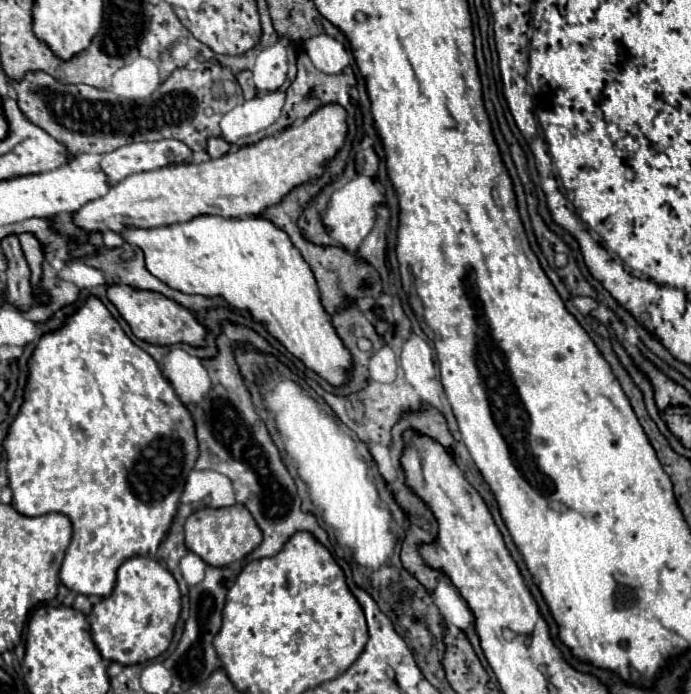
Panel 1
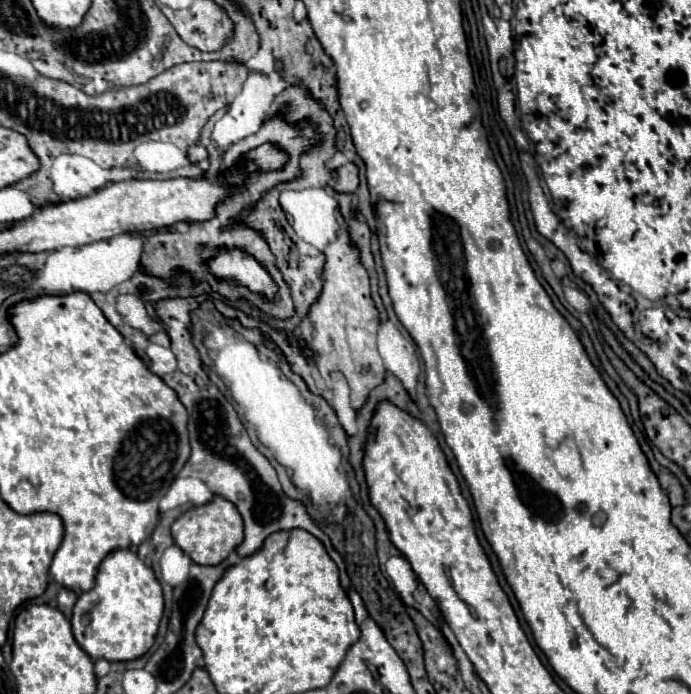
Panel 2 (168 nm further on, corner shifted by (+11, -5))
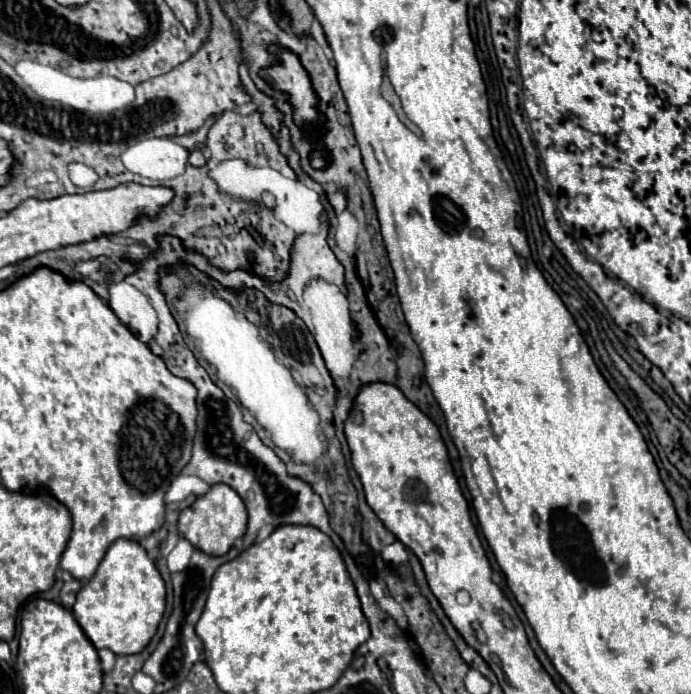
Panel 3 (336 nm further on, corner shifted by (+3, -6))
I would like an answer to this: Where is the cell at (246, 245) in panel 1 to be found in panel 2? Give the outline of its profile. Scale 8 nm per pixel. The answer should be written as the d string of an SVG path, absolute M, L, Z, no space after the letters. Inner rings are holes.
M219 246L215 256L205 260L209 272L227 282L235 282L255 294L265 296L269 302L275 300L277 296L277 284L269 270L249 252L241 248L229 248L229 246Z

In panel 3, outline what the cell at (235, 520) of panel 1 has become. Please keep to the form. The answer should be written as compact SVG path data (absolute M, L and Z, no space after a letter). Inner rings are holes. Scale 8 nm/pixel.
M215 483L211 489L197 497L197 501L183 509L179 515L179 533L197 549L209 555L223 555L229 551L233 541L245 533L247 511L241 497L225 483Z

